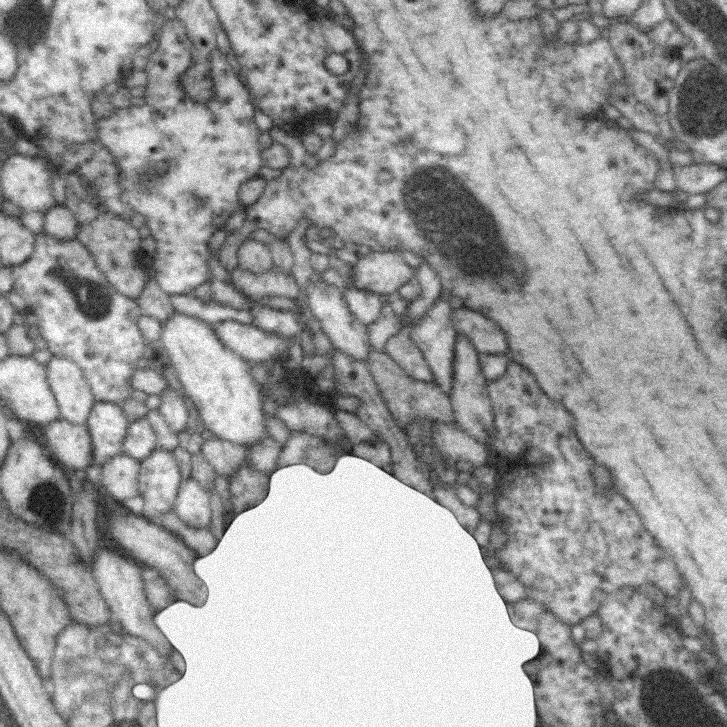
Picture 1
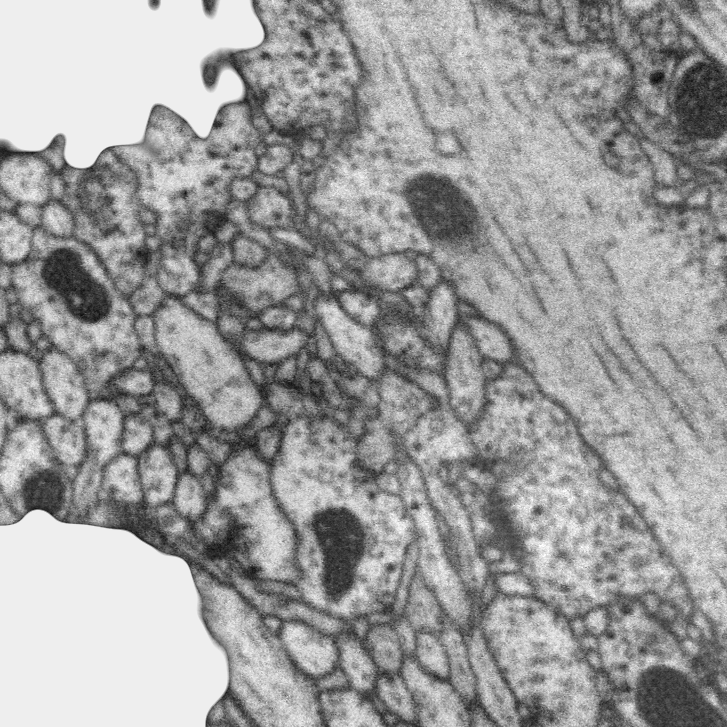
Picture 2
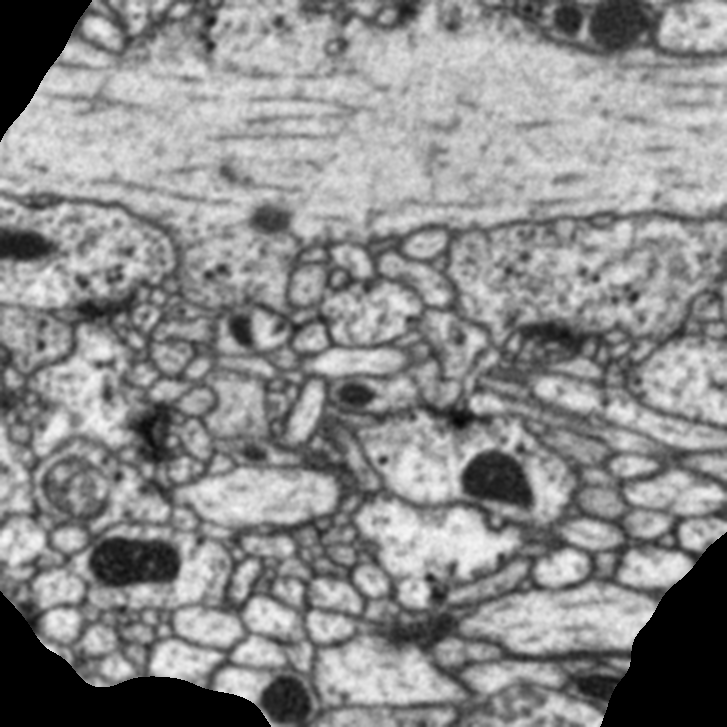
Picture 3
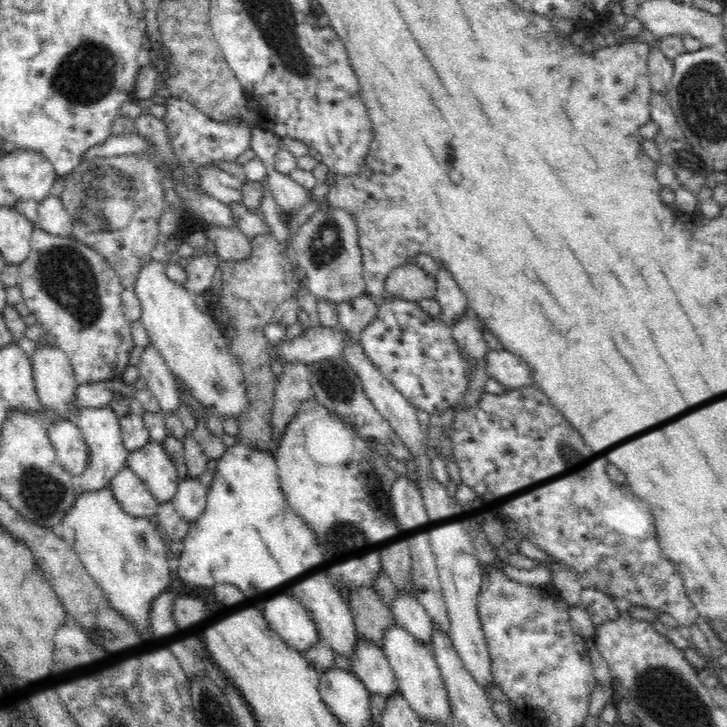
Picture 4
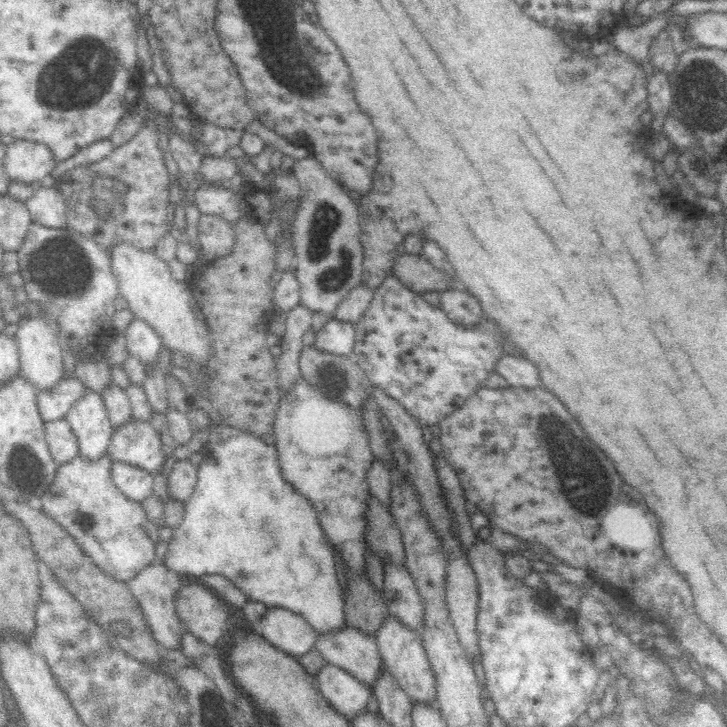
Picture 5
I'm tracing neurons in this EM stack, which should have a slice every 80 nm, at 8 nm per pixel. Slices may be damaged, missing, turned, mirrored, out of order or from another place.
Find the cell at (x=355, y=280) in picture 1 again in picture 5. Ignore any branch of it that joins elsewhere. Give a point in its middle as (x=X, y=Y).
(x=415, y=271)

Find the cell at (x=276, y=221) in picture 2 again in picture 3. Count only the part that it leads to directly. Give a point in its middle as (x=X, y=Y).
(x=171, y=358)

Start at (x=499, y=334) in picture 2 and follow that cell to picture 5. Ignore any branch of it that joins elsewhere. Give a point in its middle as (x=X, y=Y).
(x=522, y=374)

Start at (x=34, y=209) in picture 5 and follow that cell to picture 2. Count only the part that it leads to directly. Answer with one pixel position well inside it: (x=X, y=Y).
(x=55, y=217)

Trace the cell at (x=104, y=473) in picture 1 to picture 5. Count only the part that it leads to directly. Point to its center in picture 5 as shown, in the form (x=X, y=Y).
(x=137, y=484)

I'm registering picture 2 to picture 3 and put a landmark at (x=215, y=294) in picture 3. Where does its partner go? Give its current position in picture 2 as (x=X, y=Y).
(x=339, y=201)

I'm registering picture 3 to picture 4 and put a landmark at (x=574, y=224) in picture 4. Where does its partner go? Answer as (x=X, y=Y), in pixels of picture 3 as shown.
(x=352, y=109)

